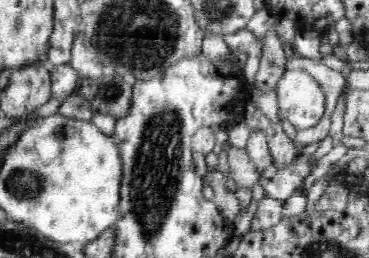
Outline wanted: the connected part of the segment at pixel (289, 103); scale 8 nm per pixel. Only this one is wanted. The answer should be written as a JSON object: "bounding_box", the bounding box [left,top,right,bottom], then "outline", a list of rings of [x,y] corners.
{"bounding_box":[278,68,326,130],"outline":[[[287,68],[278,80],[278,108],[282,118],[298,130],[312,128],[325,114],[326,99],[318,82],[305,70]]]}

